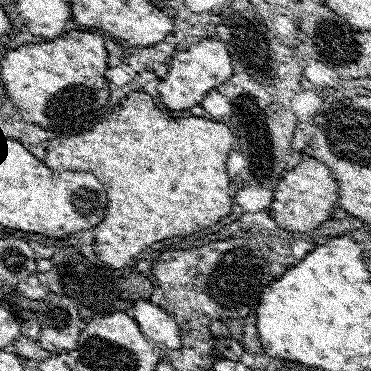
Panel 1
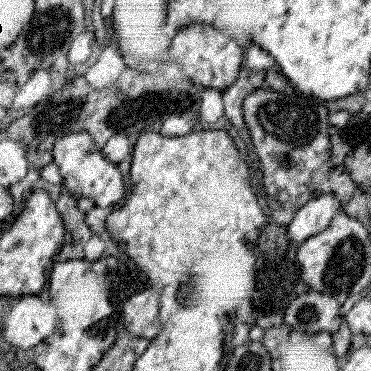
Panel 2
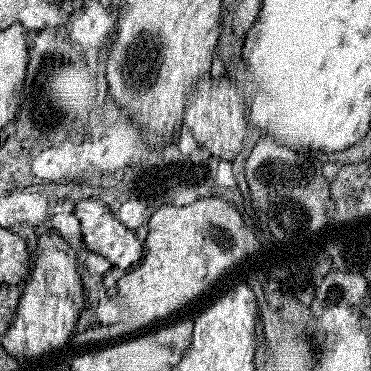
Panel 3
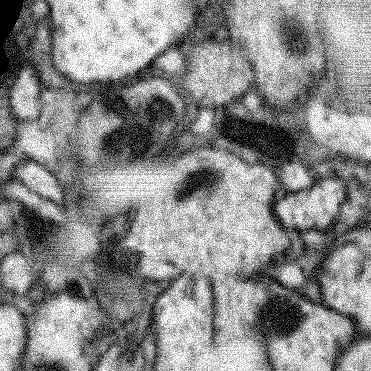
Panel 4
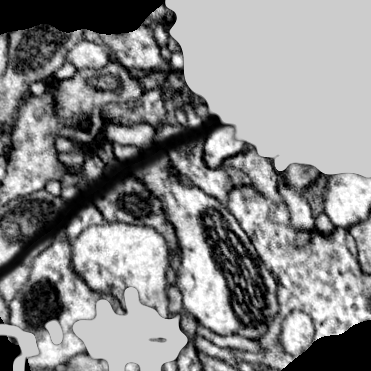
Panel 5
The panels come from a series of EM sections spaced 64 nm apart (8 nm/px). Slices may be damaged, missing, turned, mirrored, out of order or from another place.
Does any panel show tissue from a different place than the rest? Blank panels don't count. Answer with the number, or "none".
5

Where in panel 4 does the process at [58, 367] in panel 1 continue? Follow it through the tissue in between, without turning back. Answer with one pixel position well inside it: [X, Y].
[16, 274]

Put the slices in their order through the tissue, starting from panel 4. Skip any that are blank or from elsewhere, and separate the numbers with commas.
4, 3, 2, 1

